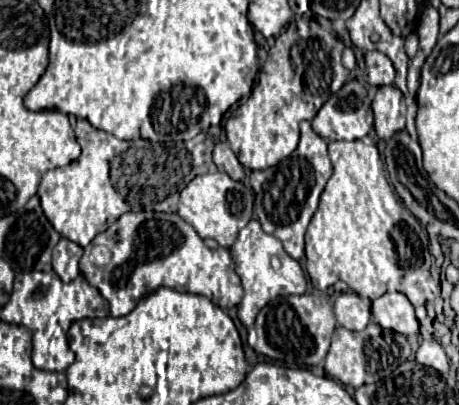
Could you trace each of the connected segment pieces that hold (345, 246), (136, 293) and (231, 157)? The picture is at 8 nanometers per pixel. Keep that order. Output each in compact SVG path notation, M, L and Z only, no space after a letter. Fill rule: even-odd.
M367 135L356 141L332 141L328 143L328 153L334 173L328 179L318 211L306 231L306 269L312 285L318 291L326 291L336 281L344 281L360 297L374 301L388 291L388 281L396 275L398 291L414 305L424 305L428 301L428 283L420 281L430 277L434 257L424 251L424 263L412 263L412 269L408 271L398 264L396 243L392 243L390 231L392 227L400 227L404 213L410 212L386 179L376 138Z
M140 211L122 215L108 231L96 235L96 239L84 249L80 271L86 281L96 287L110 303L112 317L124 317L132 311L132 303L138 303L144 293L158 287L170 287L180 293L196 293L210 299L222 309L236 307L242 299L240 277L234 271L228 249L208 249L196 235L194 227L180 219L176 213ZM94 245L106 245L112 251L108 265L94 265L88 255Z
M226 141L216 143L216 147L214 147L214 163L216 163L216 167L220 171L226 171L236 181L240 181L244 177L244 167L240 165L238 157L234 155L234 151L230 149L230 145Z

